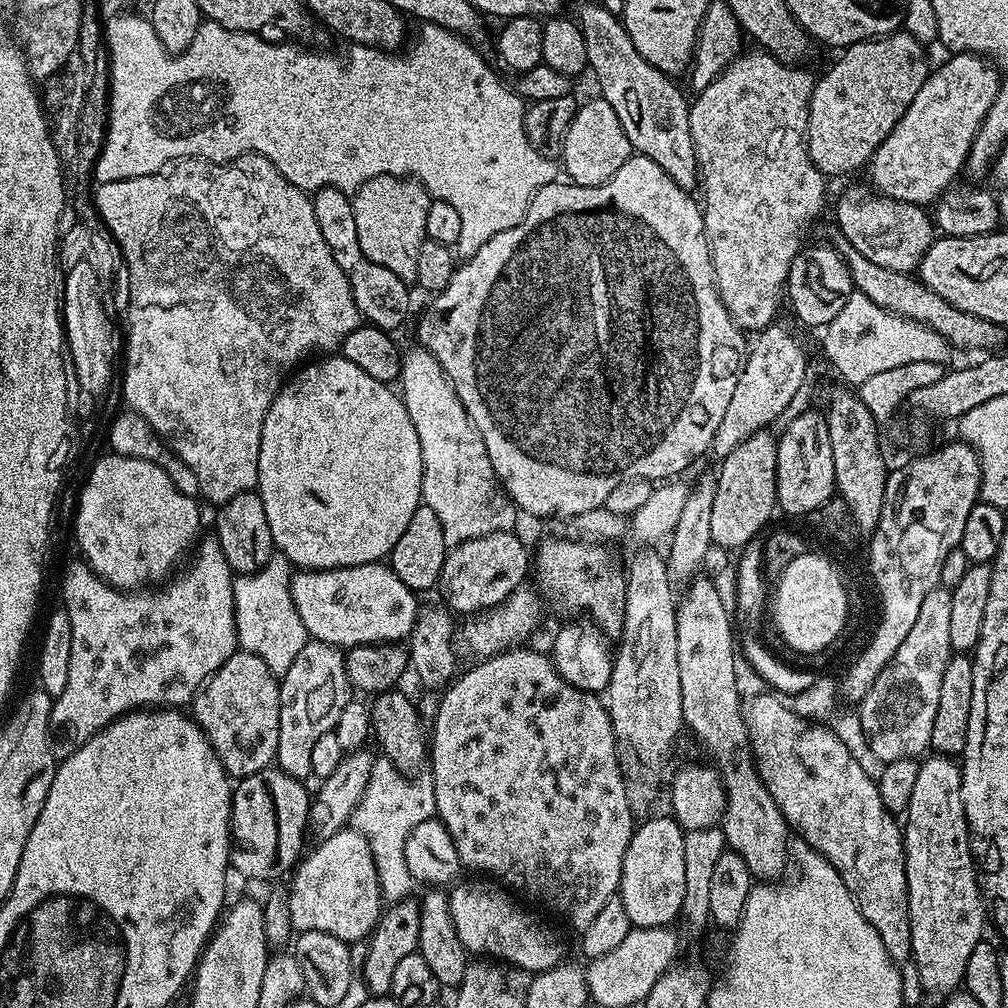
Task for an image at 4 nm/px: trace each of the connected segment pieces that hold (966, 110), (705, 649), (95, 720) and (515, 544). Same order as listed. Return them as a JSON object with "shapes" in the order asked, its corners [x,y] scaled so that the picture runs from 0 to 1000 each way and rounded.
{"shapes":[[[[950,52],[939,58],[930,71],[922,70],[915,89],[907,93],[899,113],[891,117],[891,125],[883,129],[879,141],[871,145],[859,164],[864,186],[872,193],[921,204],[949,182],[948,174],[956,171],[966,133],[970,133],[978,109],[990,93],[994,75],[977,57],[966,52]]],[[[691,570],[682,583],[683,588],[671,600],[677,712],[682,725],[687,725],[706,749],[705,757],[712,760],[714,775],[718,777],[720,800],[716,822],[719,838],[733,847],[751,874],[770,875],[777,870],[774,868],[778,860],[784,857],[784,822],[750,764],[746,740],[742,736],[734,683],[730,680],[732,635],[728,630],[728,615],[723,600],[709,584],[707,574]]],[[[213,531],[204,532],[193,541],[194,557],[184,567],[176,566],[166,577],[142,585],[110,583],[82,558],[64,565],[60,587],[63,590],[63,606],[69,613],[69,666],[65,685],[52,695],[48,717],[57,751],[77,744],[90,730],[126,706],[160,700],[179,704],[189,699],[198,682],[234,648],[232,568]]],[[[511,527],[478,530],[478,534],[445,543],[435,583],[440,586],[439,598],[449,608],[473,609],[488,604],[521,578],[520,570],[526,567],[526,544],[512,531]]]]}

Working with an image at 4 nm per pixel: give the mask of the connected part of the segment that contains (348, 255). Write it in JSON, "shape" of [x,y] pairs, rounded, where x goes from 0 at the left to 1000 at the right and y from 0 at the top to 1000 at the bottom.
{"shape":[[[319,187],[310,194],[312,216],[315,216],[315,228],[319,228],[319,236],[323,236],[323,244],[331,252],[331,260],[339,264],[339,272],[349,285],[351,300],[355,304],[358,314],[371,325],[389,331],[392,325],[401,321],[405,309],[409,306],[409,294],[405,291],[406,283],[391,268],[383,268],[383,264],[375,264],[375,260],[367,260],[363,252],[359,252],[359,244],[355,244],[355,224],[351,224],[351,208],[349,199],[334,187]]]}

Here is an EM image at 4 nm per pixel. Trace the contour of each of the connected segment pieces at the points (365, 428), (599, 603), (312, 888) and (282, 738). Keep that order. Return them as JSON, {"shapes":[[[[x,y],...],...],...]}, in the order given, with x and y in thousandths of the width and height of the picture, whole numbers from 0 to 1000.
{"shapes":[[[[325,351],[314,361],[306,359],[282,378],[278,390],[272,395],[264,415],[260,419],[260,442],[256,446],[256,478],[254,484],[260,494],[260,502],[264,502],[264,518],[268,518],[268,530],[271,541],[277,551],[285,554],[287,560],[298,565],[311,563],[346,563],[356,560],[372,560],[388,553],[391,538],[399,534],[403,521],[411,506],[419,499],[419,442],[415,438],[415,427],[411,427],[411,419],[407,419],[407,411],[403,411],[403,403],[396,392],[386,382],[375,379],[375,375],[367,375],[363,367],[351,363],[336,351]]],[[[551,535],[540,536],[530,544],[530,579],[535,590],[541,596],[546,595],[556,607],[584,607],[600,631],[614,632],[619,623],[621,601],[620,564],[611,562],[600,541]]],[[[345,819],[330,830],[316,834],[313,840],[295,856],[288,869],[286,895],[291,922],[326,925],[342,935],[360,934],[369,928],[379,906],[375,863],[371,861],[367,835]]],[[[307,634],[304,641],[300,641],[300,645],[292,653],[291,659],[288,661],[288,665],[284,665],[282,671],[277,672],[276,678],[278,680],[278,707],[276,708],[276,744],[274,745],[273,757],[284,768],[288,768],[294,774],[305,775],[310,770],[310,761],[308,760],[308,751],[311,748],[311,741],[315,737],[315,732],[319,732],[319,728],[330,725],[335,716],[335,711],[339,709],[339,700],[343,700],[351,692],[351,684],[348,677],[343,673],[343,657],[341,656],[342,648],[338,644],[333,643],[329,639],[324,639],[318,635]]]]}

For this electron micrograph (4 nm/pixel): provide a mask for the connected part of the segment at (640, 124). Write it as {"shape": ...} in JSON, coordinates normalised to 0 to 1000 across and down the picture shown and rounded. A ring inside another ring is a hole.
{"shape":[[[587,2],[577,5],[569,13],[569,19],[581,42],[583,67],[595,82],[594,94],[605,101],[605,109],[613,113],[613,121],[617,121],[617,129],[621,129],[621,137],[628,148],[653,161],[675,187],[689,188],[694,177],[694,162],[688,153],[688,137],[685,137],[684,96],[675,92],[668,76],[645,65],[645,62],[629,50],[629,42],[625,42],[615,16]]]}

